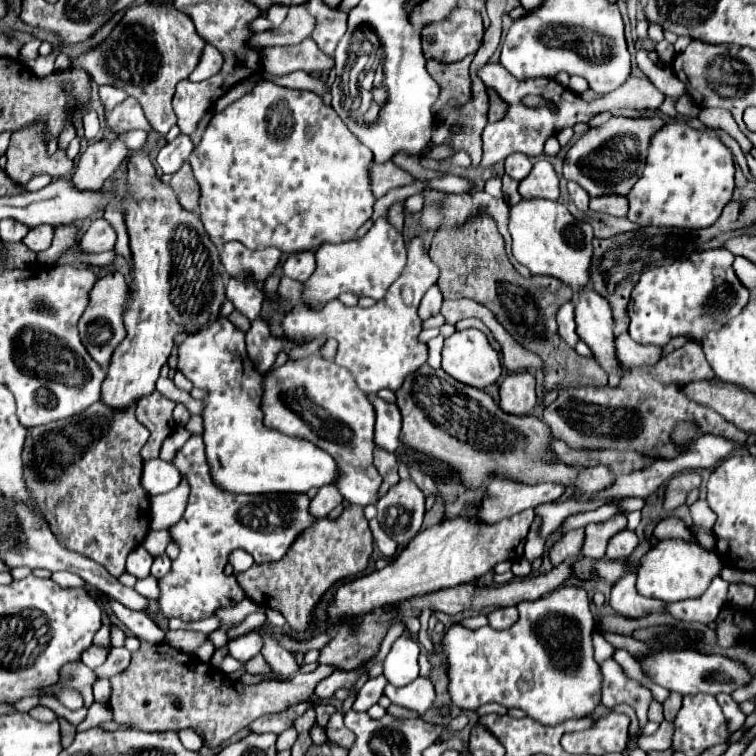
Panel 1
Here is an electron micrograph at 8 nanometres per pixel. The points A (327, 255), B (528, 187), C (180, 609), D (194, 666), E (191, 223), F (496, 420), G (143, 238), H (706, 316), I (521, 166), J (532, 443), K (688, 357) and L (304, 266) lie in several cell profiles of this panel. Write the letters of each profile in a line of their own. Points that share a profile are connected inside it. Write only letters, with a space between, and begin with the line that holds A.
A
B
C
D
E G
F J
H
I
K
L

